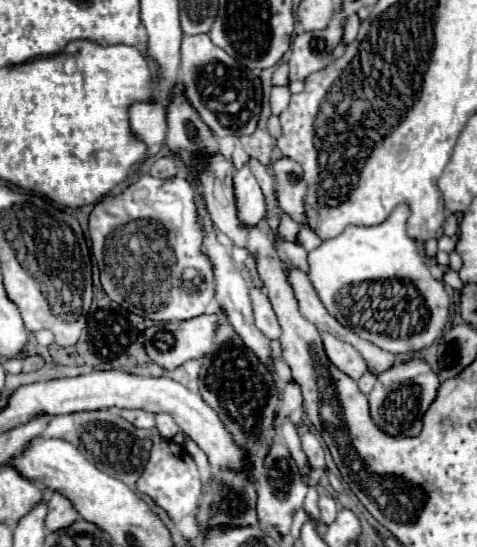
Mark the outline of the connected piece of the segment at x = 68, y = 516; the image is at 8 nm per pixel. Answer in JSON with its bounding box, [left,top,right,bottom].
[47,491,79,531]

